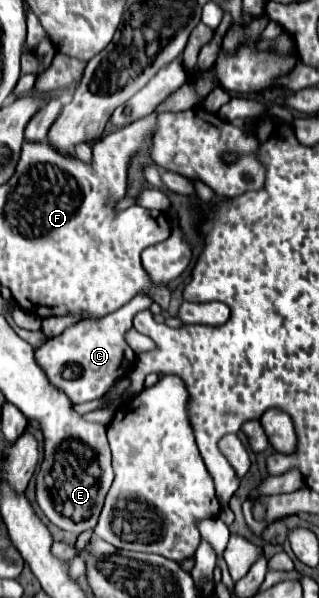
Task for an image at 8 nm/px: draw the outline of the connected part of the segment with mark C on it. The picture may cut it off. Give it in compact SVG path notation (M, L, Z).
M136 294L136 300L124 304L120 310L98 318L84 320L74 326L68 326L62 334L46 340L34 354L36 364L44 370L44 374L52 380L60 392L64 392L72 404L82 404L90 400L98 400L106 394L106 390L114 384L114 380L126 376L134 364L134 352L126 344L124 334L132 328L132 318L148 310L152 298L148 294Z

